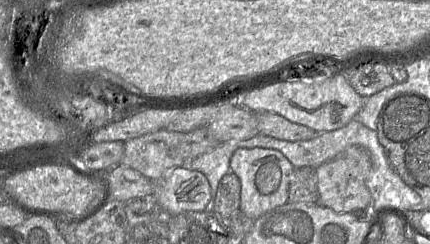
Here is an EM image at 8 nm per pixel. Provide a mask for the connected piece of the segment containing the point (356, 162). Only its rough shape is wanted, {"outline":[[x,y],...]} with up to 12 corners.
{"outline":[[350,146],[317,167],[318,204],[370,207],[370,153]]}

